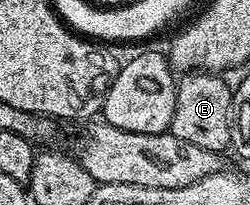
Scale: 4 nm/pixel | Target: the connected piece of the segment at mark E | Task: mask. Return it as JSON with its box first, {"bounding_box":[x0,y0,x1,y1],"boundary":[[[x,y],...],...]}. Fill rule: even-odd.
{"bounding_box":[169,72,234,151],"boundary":[[[186,72],[177,79],[176,112],[169,133],[200,148],[225,151],[234,137],[234,90],[214,72]]]}

